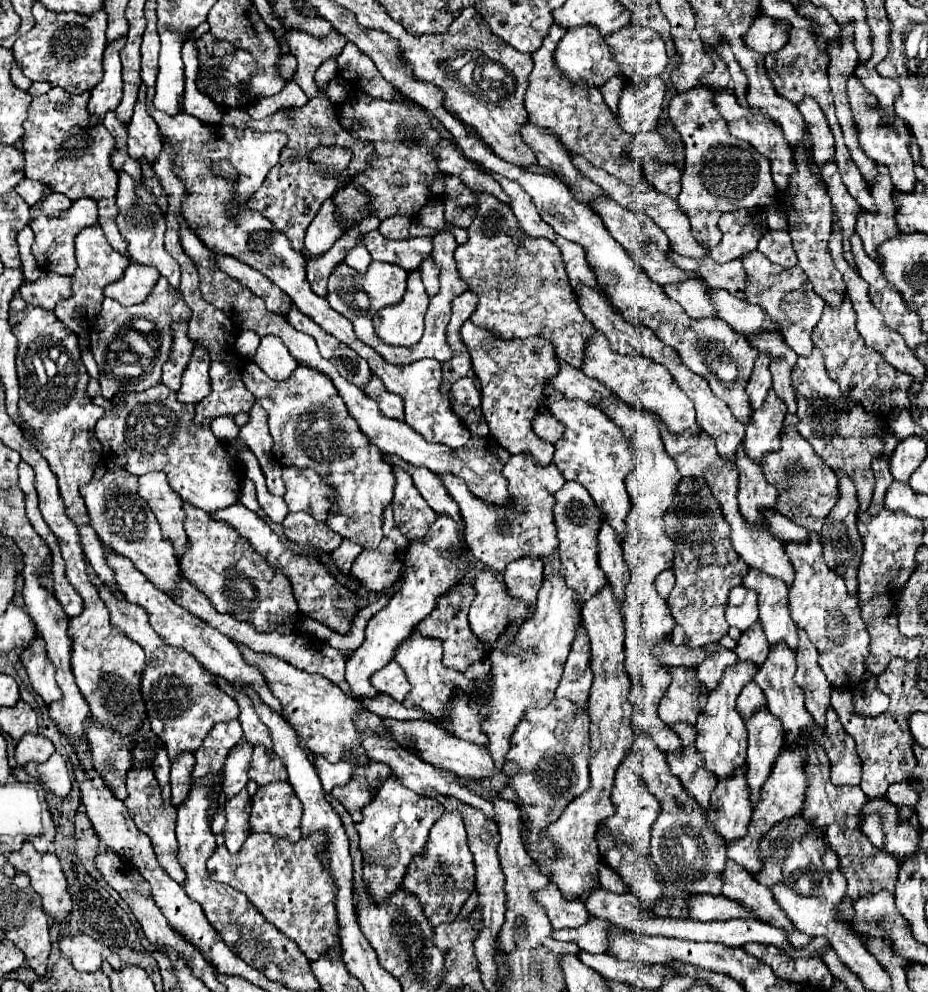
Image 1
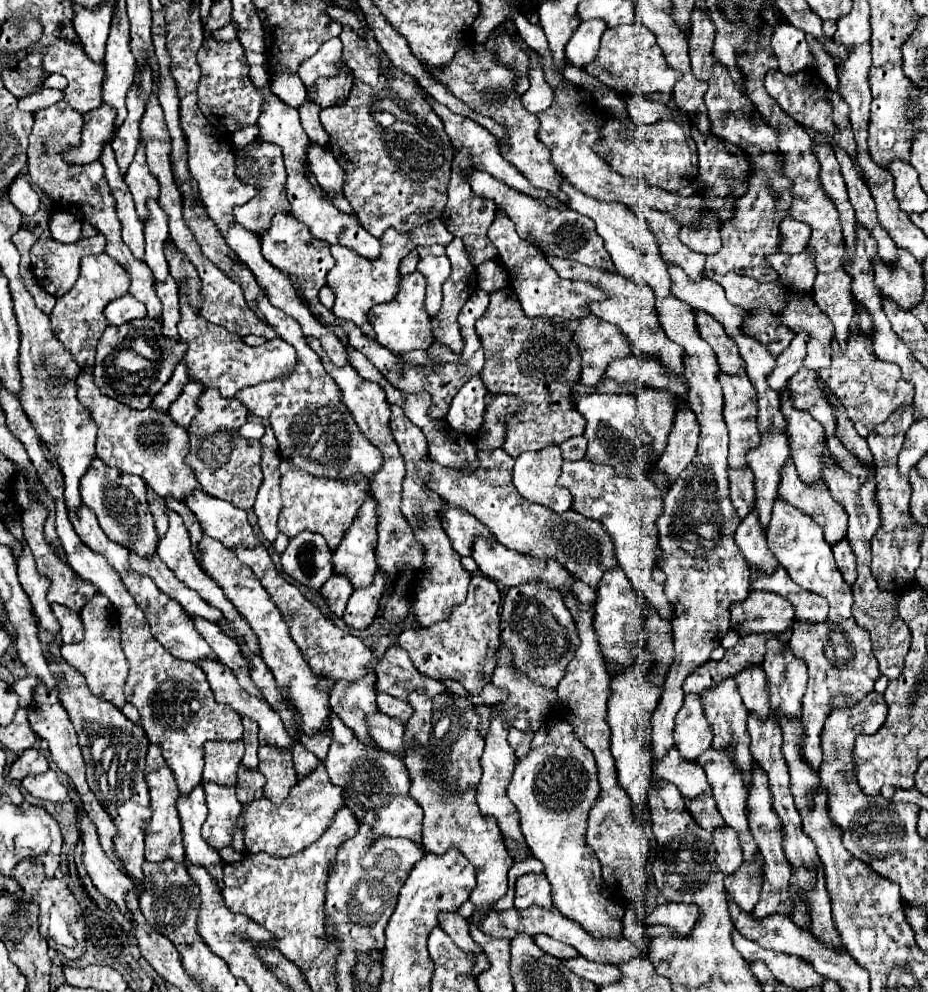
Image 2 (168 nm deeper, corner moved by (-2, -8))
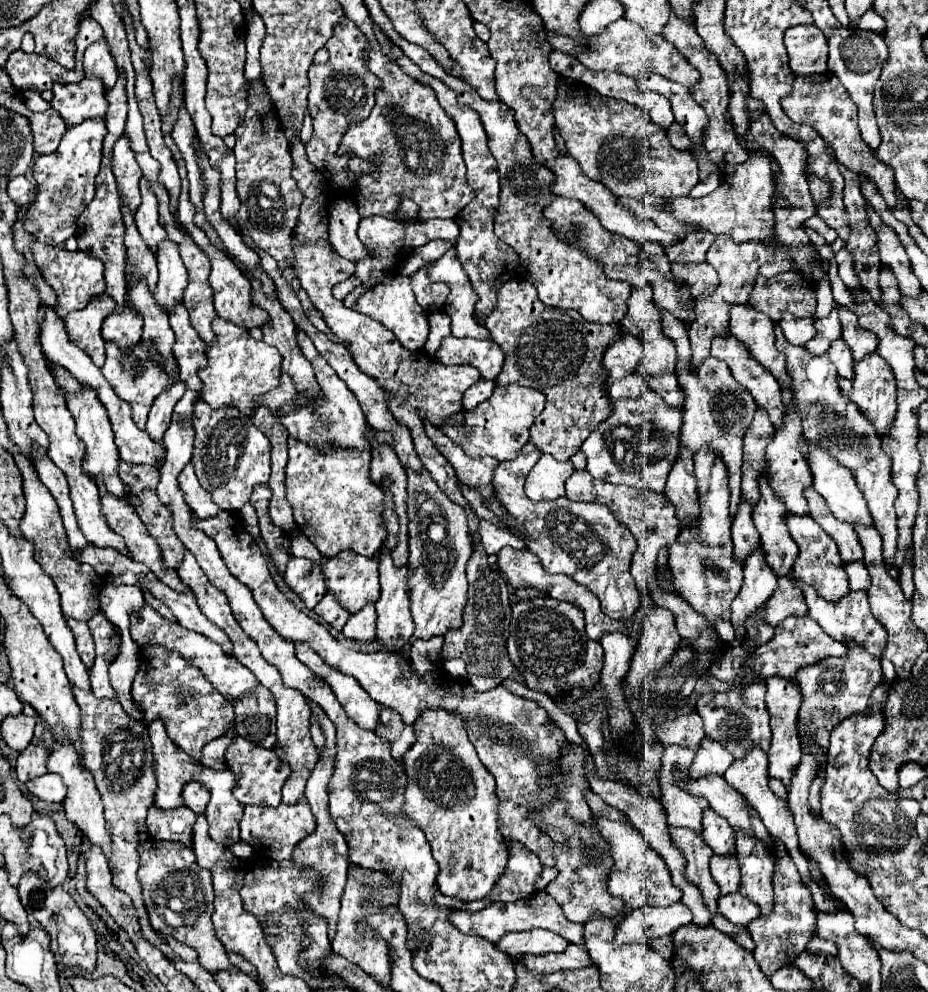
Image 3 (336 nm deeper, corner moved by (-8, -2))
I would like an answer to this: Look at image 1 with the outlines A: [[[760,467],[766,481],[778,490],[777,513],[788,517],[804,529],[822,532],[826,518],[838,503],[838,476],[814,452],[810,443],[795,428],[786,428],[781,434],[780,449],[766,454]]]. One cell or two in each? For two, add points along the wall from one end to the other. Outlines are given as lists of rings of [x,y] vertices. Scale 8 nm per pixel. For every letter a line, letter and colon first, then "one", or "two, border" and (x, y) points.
A: one

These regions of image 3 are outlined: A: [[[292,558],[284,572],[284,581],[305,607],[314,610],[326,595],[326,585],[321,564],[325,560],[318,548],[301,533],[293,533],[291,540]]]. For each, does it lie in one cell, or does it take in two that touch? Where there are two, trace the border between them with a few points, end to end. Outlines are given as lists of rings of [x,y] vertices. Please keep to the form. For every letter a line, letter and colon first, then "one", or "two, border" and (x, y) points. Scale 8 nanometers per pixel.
A: two, border (293, 556), (311, 559), (320, 564)

